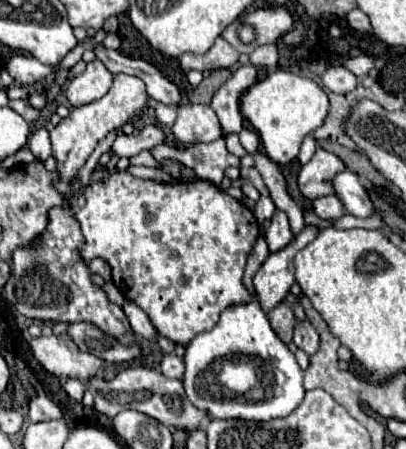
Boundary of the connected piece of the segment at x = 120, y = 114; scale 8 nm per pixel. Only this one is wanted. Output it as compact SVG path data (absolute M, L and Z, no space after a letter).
M115 74L113 86L109 88L109 92L103 98L89 102L85 106L73 108L71 114L65 120L61 120L61 124L55 126L51 132L53 156L57 158L57 172L61 174L61 178L71 182L77 176L77 170L85 164L85 160L93 152L95 144L101 138L105 138L105 134L111 132L113 128L119 128L125 122L129 122L129 118L135 116L137 112L141 112L141 108L145 104L147 104L145 82L141 78L135 78L129 74Z

